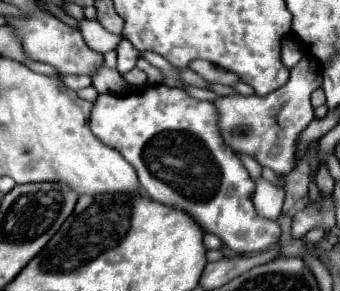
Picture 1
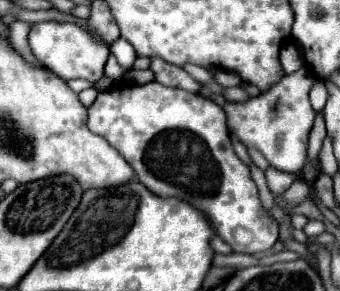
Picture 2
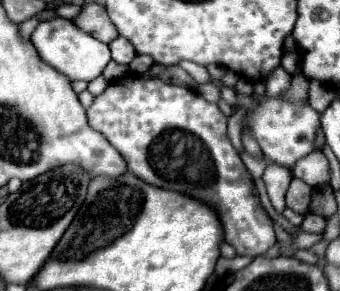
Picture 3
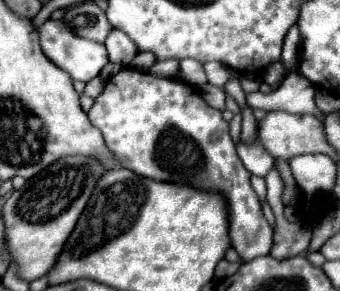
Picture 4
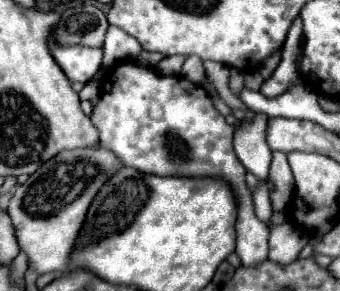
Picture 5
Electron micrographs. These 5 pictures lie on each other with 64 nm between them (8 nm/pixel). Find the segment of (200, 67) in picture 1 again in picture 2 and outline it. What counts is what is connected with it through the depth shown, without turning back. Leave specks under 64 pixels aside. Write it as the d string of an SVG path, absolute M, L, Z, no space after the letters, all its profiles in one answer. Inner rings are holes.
M208 68L208 70L214 74L216 82L218 82L220 86L224 86L224 88L230 88L230 86L238 86L238 84L240 84L240 76L238 76L236 72L228 72L228 70L214 70L214 68Z

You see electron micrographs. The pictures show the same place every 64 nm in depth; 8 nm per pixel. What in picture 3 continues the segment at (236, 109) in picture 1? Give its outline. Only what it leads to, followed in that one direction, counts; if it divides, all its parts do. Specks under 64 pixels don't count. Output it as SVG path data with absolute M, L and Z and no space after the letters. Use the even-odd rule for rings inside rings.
M278 66L266 78L266 94L260 104L256 104L254 112L248 112L244 118L244 128L258 140L262 152L272 162L292 168L296 160L316 150L316 132L320 130L320 114L306 104L290 104L280 98L280 94L290 88L290 74Z

